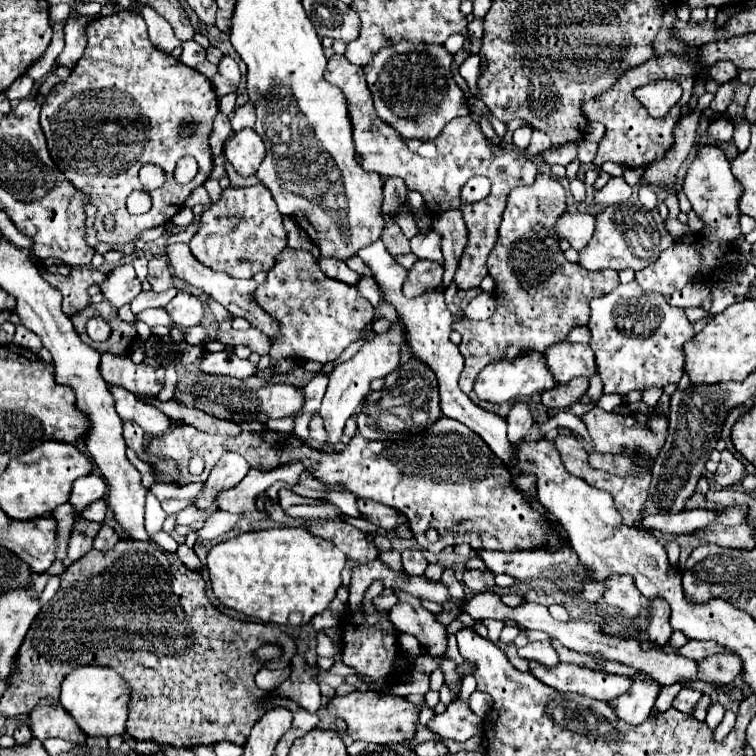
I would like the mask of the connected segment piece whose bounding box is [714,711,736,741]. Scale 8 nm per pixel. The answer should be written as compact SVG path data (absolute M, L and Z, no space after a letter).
M726 711L726 713L724 713L724 719L722 719L720 725L714 729L714 739L716 739L716 741L722 741L722 739L732 731L734 719L736 719L736 715L734 715L732 711Z

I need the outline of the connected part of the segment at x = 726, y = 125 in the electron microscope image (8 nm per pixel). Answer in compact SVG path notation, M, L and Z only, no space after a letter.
M720 119L718 123L714 121L710 127L708 127L708 135L714 137L716 141L720 143L730 143L732 141L732 123L728 119Z

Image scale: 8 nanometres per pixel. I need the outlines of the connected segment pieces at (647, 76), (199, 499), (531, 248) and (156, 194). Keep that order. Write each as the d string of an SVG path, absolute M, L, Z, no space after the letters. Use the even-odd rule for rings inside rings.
M678 55L654 57L652 61L624 73L616 81L616 85L612 85L612 91L606 91L604 95L584 103L584 115L590 121L600 121L606 127L606 135L600 141L600 147L598 147L598 153L596 153L592 165L596 169L600 169L602 163L614 161L614 163L622 163L626 167L642 167L642 165L650 165L650 163L662 159L668 153L670 145L672 145L672 131L674 131L674 127L676 127L676 123L680 119L680 109L672 109L664 119L654 119L644 109L644 105L632 95L632 91L636 87L642 87L642 85L650 83L650 81L672 79L672 81L678 81L682 85L682 89L684 89L682 99L678 103L678 107L682 107L690 99L694 73L696 73L696 67L694 67L692 59L688 59L688 57L678 57Z
M224 453L224 455L220 457L220 461L214 465L214 469L210 471L210 477L206 479L204 487L202 487L200 493L196 495L194 505L196 505L200 511L208 513L208 515L216 513L216 511L218 511L218 507L216 507L216 503L214 503L216 495L222 493L222 491L226 491L226 489L236 487L236 485L246 477L248 469L250 469L250 467L248 467L248 463L246 463L246 459L244 459L242 455Z
M538 175L534 185L516 187L508 195L508 205L504 209L502 223L498 227L498 241L488 257L488 273L496 283L494 285L494 293L498 297L496 313L480 325L470 325L468 319L456 319L452 325L462 335L458 349L464 355L464 371L460 375L458 385L466 395L474 389L476 375L488 363L502 361L502 359L512 361L512 359L520 357L522 353L530 353L530 351L544 355L548 347L564 341L566 335L570 333L570 329L588 323L588 319L590 319L588 303L592 297L608 295L614 287L620 285L618 273L612 269L604 269L604 271L594 273L594 271L588 271L576 263L566 261L566 257L560 249L560 239L552 231L552 227L556 225L556 219L560 219L560 215L564 215L564 213L566 213L566 191L558 179L548 177L548 175ZM536 225L542 225L542 231L536 231L534 229Z
M118 11L114 15L101 17L92 21L86 29L88 45L70 77L64 83L58 83L42 105L40 125L46 135L48 151L52 153L52 161L60 171L64 171L66 179L84 195L88 195L90 203L98 209L94 217L94 231L98 241L102 243L132 243L142 231L168 223L182 207L186 197L202 185L212 173L212 151L208 145L208 137L212 133L212 121L218 113L218 99L212 89L212 83L200 75L196 69L176 61L172 55L158 51L146 33L146 23L136 11ZM184 119L198 121L198 129L190 139L178 137L178 125ZM184 155L192 155L198 161L198 175L188 185L178 185L174 181L176 161ZM152 163L162 167L166 173L166 181L162 187L150 191L152 209L146 215L130 215L126 211L126 199L132 191L142 191L142 183L138 179L138 171L142 165ZM112 213L116 217L114 231L106 231L102 217Z

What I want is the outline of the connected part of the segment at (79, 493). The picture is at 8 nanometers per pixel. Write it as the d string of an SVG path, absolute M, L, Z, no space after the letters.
M90 473L86 477L76 479L76 483L72 485L72 495L70 495L68 503L74 507L76 513L82 513L94 501L102 499L104 493L106 493L104 477L102 475L96 475L96 473Z

